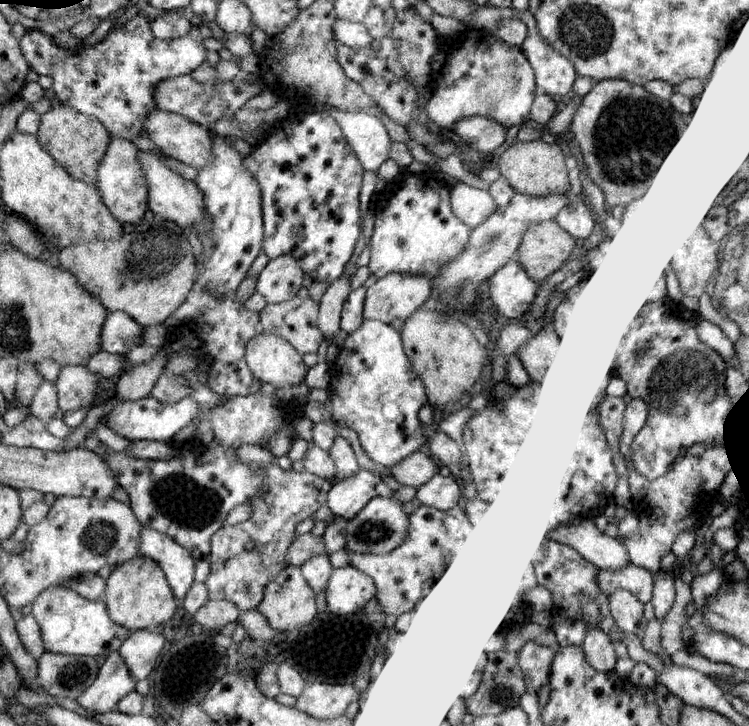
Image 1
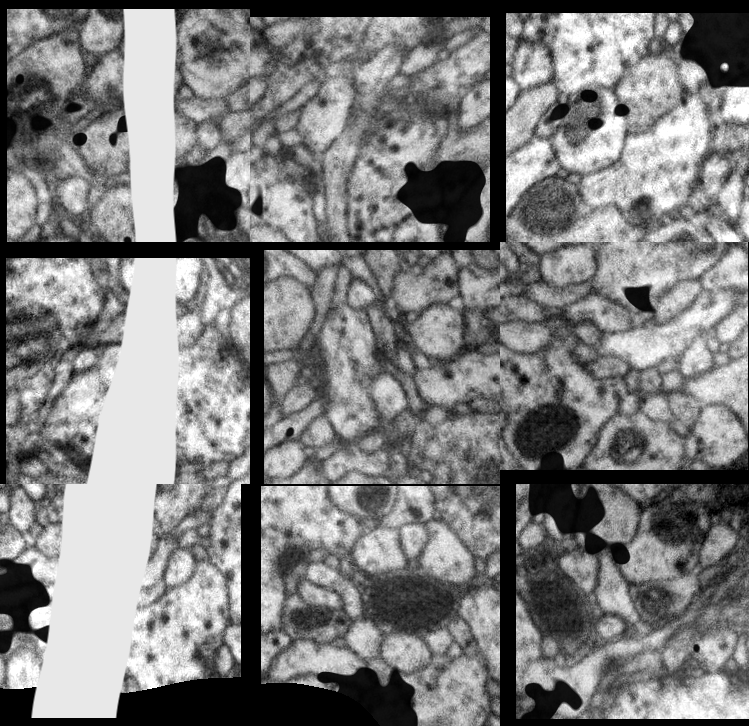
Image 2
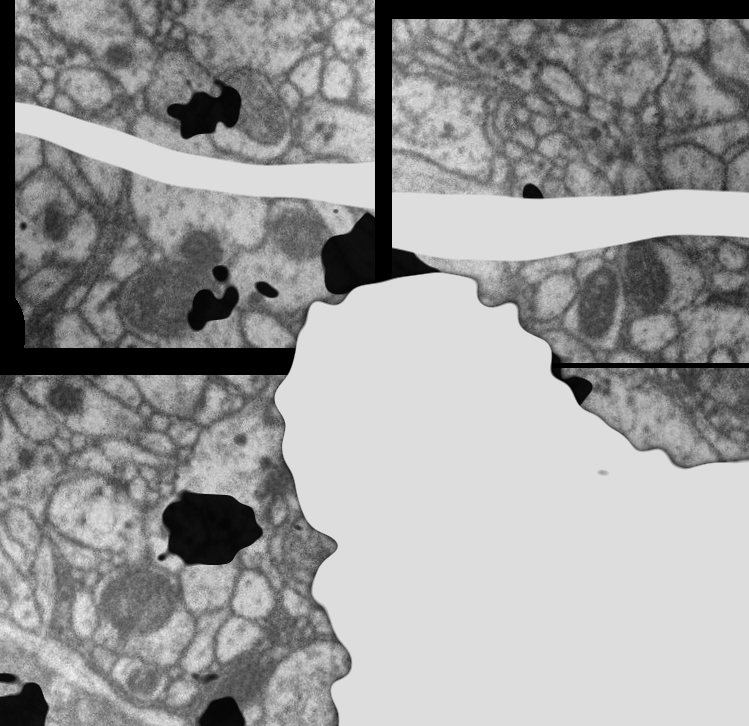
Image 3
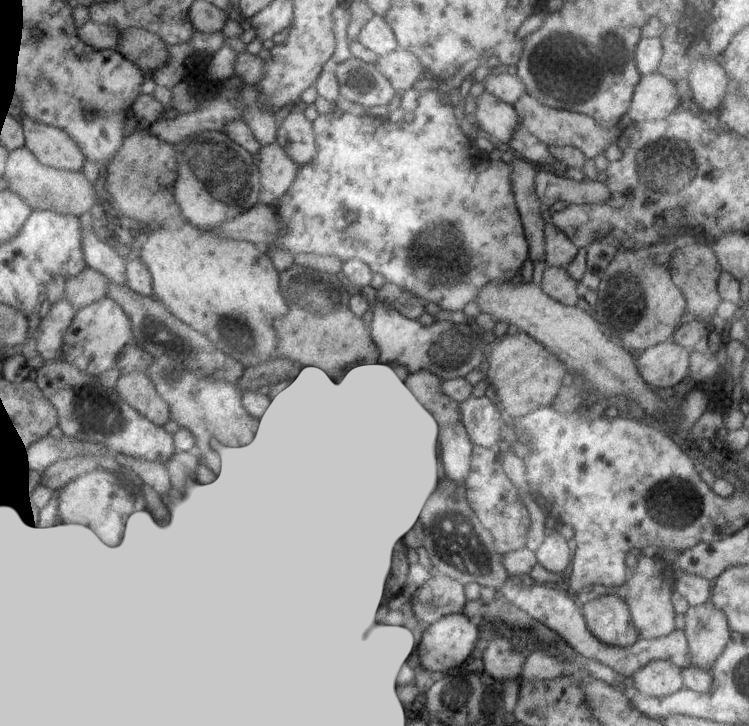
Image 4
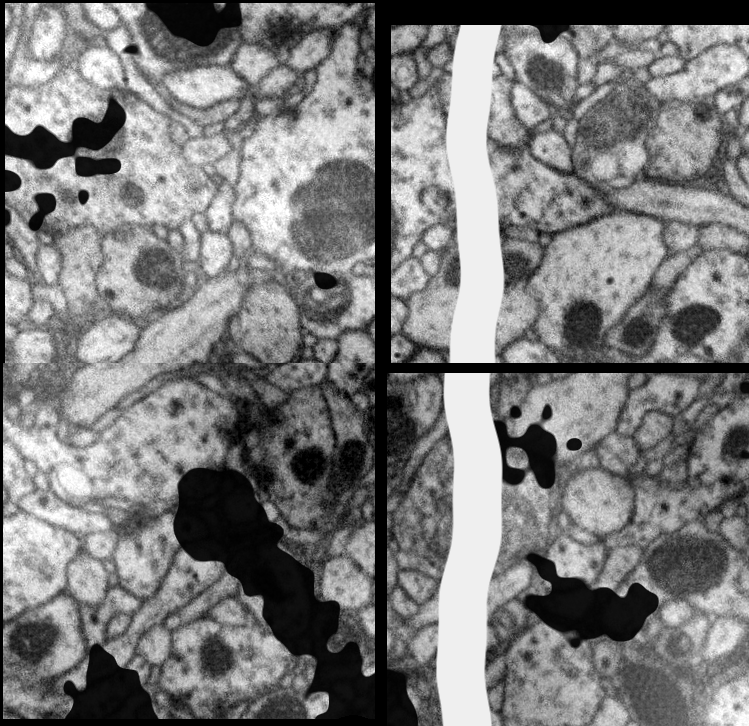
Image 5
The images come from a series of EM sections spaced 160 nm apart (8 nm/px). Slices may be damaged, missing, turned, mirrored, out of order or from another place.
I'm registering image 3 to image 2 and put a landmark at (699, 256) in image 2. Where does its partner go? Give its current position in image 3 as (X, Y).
(130, 316)

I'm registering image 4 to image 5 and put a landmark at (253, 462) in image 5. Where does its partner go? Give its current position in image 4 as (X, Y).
(541, 510)

